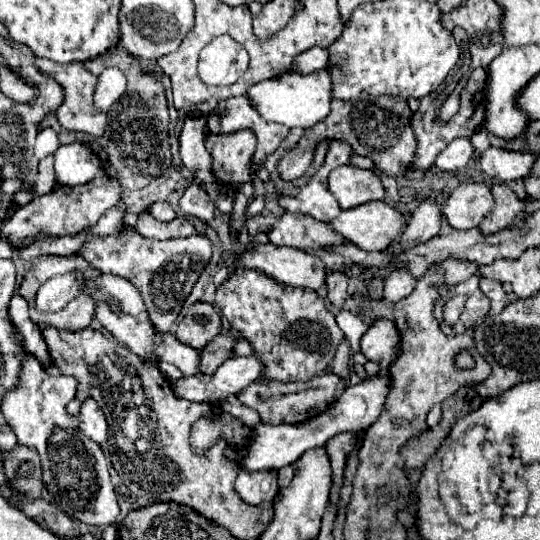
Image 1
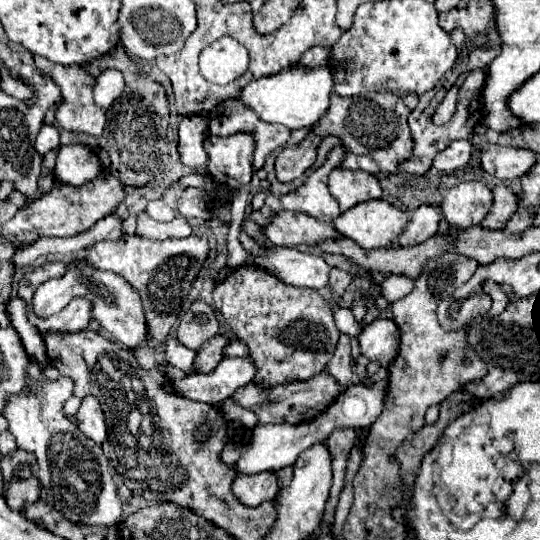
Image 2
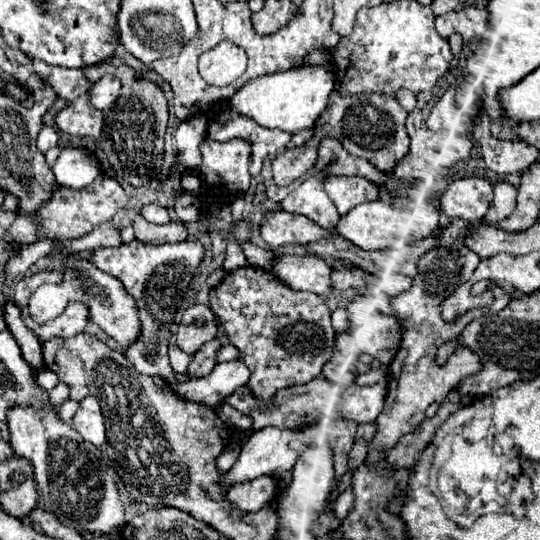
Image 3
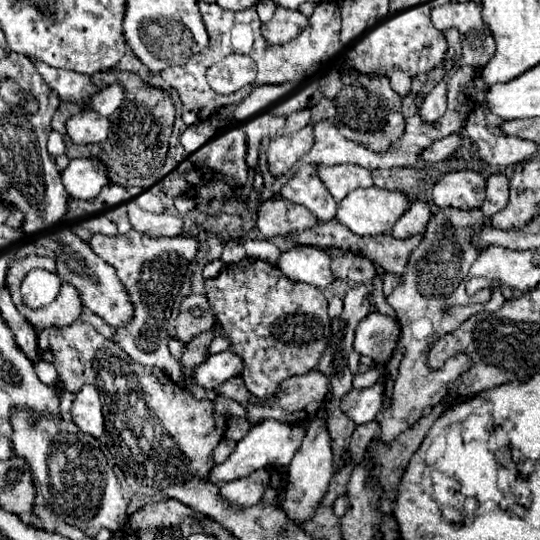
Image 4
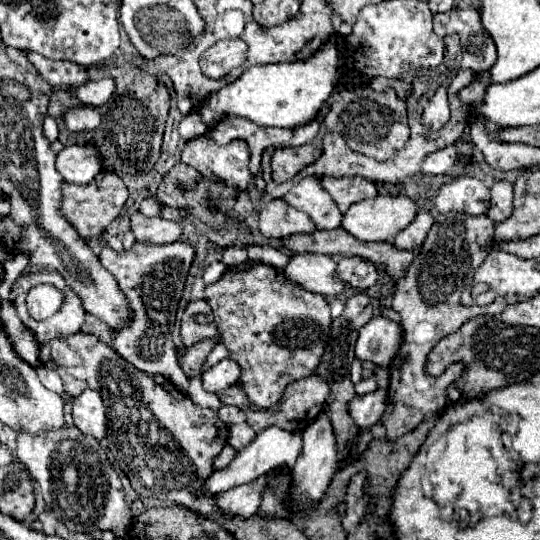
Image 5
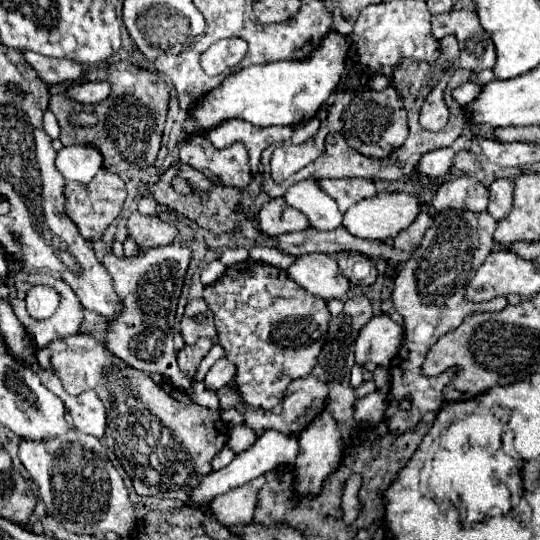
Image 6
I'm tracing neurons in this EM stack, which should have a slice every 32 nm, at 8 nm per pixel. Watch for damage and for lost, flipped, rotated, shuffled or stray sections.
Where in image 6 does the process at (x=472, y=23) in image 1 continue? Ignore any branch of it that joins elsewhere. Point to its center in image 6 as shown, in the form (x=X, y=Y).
(x=477, y=50)

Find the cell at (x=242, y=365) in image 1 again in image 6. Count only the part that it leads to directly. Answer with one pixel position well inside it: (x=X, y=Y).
(x=223, y=373)

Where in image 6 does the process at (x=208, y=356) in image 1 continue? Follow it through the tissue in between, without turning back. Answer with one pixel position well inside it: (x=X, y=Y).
(x=190, y=358)

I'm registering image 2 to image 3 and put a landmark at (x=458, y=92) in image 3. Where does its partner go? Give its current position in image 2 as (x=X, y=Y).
(x=458, y=88)

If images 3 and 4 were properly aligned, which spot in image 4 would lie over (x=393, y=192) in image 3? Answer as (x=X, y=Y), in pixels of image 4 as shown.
(x=388, y=178)

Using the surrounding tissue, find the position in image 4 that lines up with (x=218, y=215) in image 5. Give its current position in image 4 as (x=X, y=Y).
(x=216, y=211)

